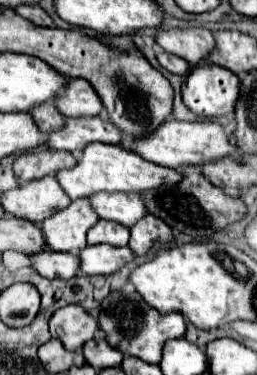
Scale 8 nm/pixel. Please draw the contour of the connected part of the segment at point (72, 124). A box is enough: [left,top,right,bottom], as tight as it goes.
[48,117,124,153]

